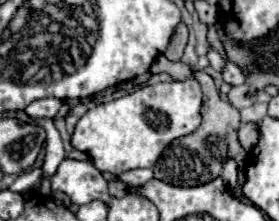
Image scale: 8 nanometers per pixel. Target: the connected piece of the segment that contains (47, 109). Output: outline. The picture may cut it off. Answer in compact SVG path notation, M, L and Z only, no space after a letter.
M50 97L50 99L38 99L38 101L32 101L24 111L26 115L30 117L48 117L48 119L54 119L58 109L60 109L62 101L56 99L56 97Z

